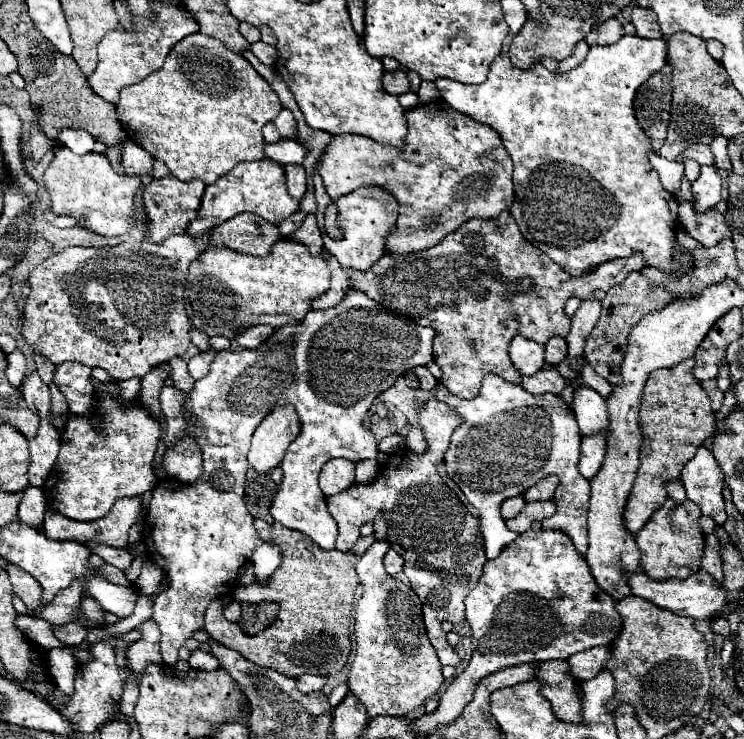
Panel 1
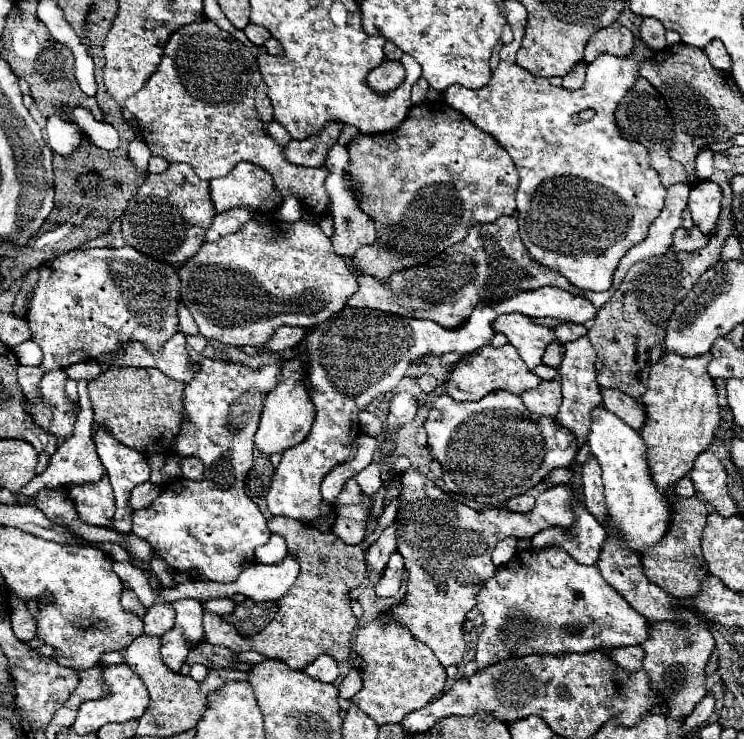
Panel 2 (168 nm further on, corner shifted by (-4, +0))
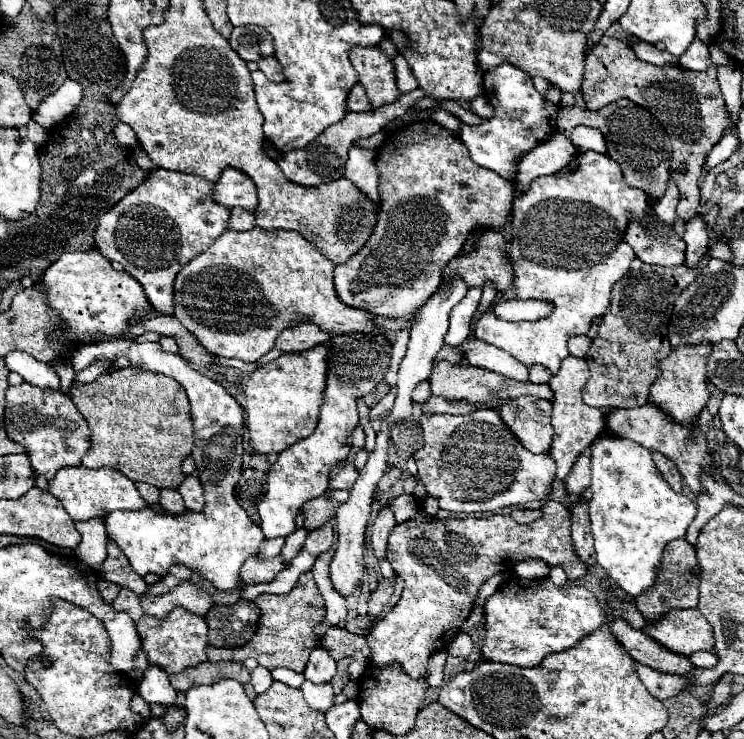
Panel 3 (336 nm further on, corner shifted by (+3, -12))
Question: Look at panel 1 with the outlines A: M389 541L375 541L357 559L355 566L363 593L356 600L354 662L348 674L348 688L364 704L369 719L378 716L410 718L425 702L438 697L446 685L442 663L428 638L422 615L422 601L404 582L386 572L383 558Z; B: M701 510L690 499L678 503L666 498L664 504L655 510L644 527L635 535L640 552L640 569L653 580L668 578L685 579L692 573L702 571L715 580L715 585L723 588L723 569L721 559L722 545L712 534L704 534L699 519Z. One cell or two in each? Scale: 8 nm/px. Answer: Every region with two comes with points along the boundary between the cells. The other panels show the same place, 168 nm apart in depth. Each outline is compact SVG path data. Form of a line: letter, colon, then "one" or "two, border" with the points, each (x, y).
A: one
B: two, border (706, 534), (700, 558), (700, 570)

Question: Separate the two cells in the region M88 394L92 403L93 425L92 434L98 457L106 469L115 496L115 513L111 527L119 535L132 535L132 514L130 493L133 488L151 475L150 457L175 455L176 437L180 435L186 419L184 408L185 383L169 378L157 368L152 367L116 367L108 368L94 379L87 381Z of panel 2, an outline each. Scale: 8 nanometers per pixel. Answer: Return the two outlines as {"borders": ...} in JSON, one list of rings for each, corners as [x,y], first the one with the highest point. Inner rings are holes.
{"borders":[[[[119,366],[108,368],[87,382],[93,410],[93,435],[103,427],[115,440],[141,452],[147,459],[155,455],[175,455],[176,437],[186,419],[183,381],[169,378],[157,368]]],[[[103,427],[97,429],[97,432],[93,435],[93,439],[95,441],[98,457],[100,457],[100,460],[106,469],[107,476],[109,476],[112,485],[112,490],[114,491],[115,513],[111,527],[119,535],[132,535],[133,509],[129,504],[130,493],[138,484],[149,481],[151,475],[150,463],[148,463],[148,459],[145,458],[141,452],[136,452],[135,450],[132,450],[132,448],[127,448],[124,444],[121,444],[121,442],[115,440],[114,437],[112,437],[112,434]]]]}

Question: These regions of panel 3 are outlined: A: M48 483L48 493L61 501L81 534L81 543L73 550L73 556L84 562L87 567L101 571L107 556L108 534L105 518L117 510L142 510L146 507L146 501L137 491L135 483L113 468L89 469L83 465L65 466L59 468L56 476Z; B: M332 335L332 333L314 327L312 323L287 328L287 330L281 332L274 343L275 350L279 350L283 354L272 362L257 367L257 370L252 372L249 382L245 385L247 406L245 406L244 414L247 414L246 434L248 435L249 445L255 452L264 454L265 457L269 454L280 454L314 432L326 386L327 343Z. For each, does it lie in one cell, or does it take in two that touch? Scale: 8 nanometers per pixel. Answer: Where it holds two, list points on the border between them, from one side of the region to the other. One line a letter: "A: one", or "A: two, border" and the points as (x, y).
A: two, border (104, 519), (96, 516), (84, 520), (76, 519), (74, 521)
B: two, border (326, 344), (320, 343), (310, 349), (297, 353), (283, 354)

